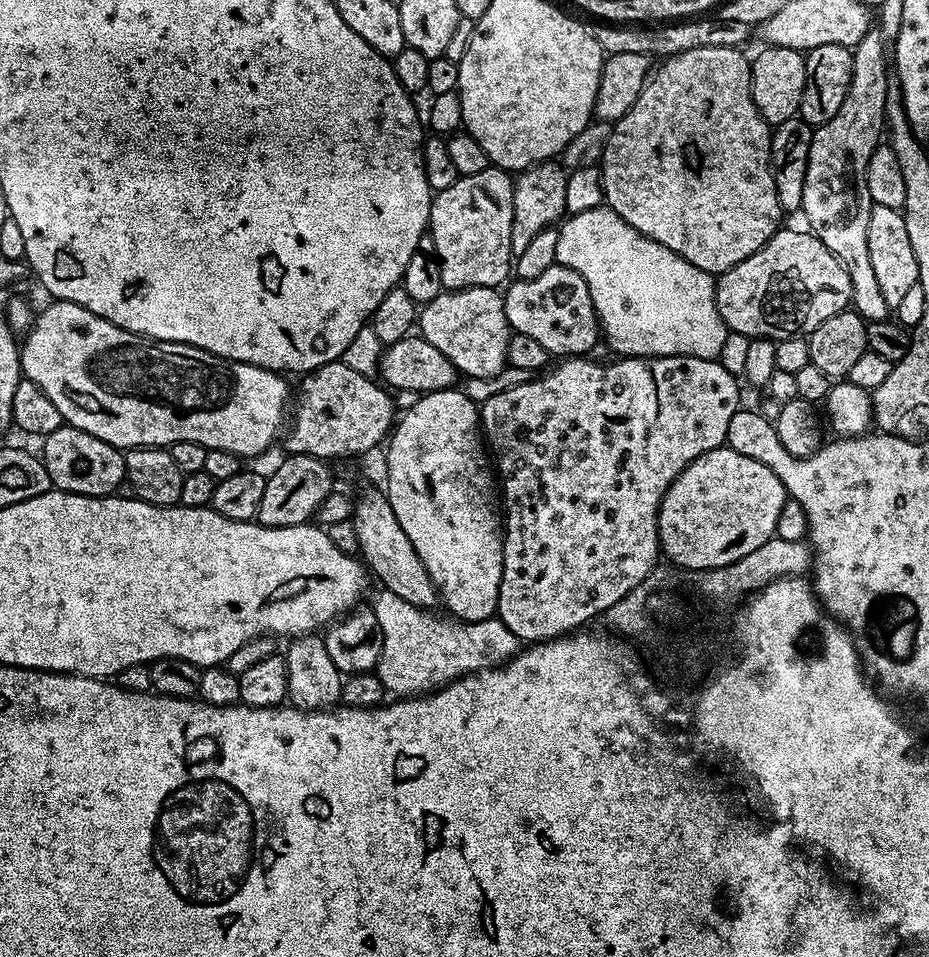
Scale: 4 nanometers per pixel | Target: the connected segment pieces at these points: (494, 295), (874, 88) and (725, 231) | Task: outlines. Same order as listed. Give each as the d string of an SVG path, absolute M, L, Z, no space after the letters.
M458 288L445 290L434 302L423 305L418 312L418 332L430 346L438 346L456 367L457 373L468 378L490 378L503 372L508 361L510 329L504 313L504 298L496 288Z
M869 30L862 42L852 49L852 73L846 98L838 114L824 124L815 125L806 166L806 187L802 190L800 212L808 219L807 227L842 262L850 274L851 307L865 320L889 319L890 309L870 263L870 214L873 202L866 186L866 166L870 154L879 148L886 132L884 111L890 91L890 48L882 33Z
M706 45L705 48L686 50L677 56L667 57L660 69L653 71L644 81L642 94L638 94L638 102L630 106L630 110L621 120L617 120L612 135L608 138L608 144L604 147L602 157L602 175L604 186L604 199L607 207L614 209L621 218L634 230L638 230L646 238L674 250L686 262L698 266L698 270L706 270L713 274L719 274L730 270L738 262L750 258L767 242L776 229L781 227L782 213L776 183L772 177L772 133L767 120L762 118L758 106L754 106L752 97L752 65L749 57L743 56L739 47L726 45Z

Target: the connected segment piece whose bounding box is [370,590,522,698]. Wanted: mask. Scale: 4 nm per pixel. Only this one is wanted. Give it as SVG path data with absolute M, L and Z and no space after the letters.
M377 592L376 601L371 601L370 607L378 618L378 626L382 626L382 654L374 671L382 682L385 693L393 697L411 698L431 694L437 688L459 680L470 672L479 672L481 668L499 668L522 651L522 642L514 634L514 630L510 630L498 618L479 620L473 624L457 622L447 615L435 616L435 611L414 606L405 599L398 598L398 594L393 592Z

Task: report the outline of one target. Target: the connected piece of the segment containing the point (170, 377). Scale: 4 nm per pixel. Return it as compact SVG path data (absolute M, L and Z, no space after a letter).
M53 299L44 309L35 313L32 326L28 329L22 340L20 348L20 371L30 382L34 382L46 393L46 398L58 406L65 425L78 430L86 430L86 434L94 434L94 438L102 438L102 442L113 444L115 448L127 450L129 448L162 448L178 442L198 442L203 448L226 450L230 454L247 458L247 456L260 456L281 435L280 427L285 427L286 413L290 408L290 388L283 375L259 368L253 364L243 364L237 360L224 360L201 348L189 344L175 344L169 340L150 340L147 336L137 336L134 332L127 332L110 322L106 318L98 318L90 310L78 306L69 300Z

